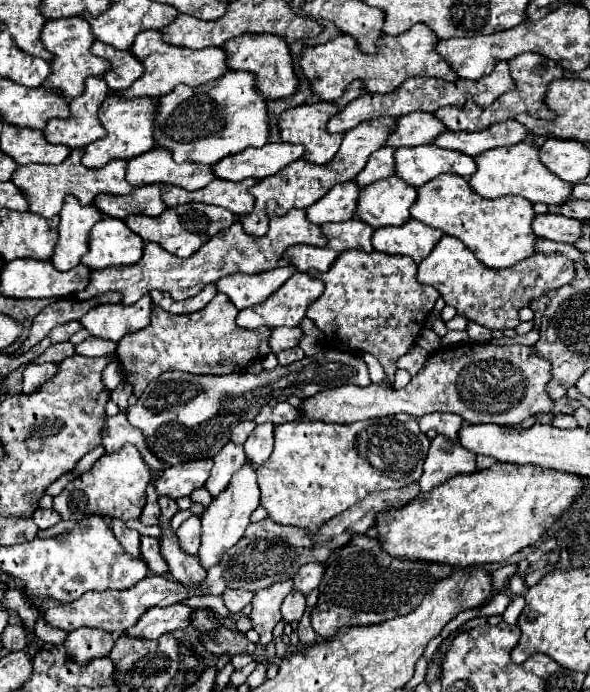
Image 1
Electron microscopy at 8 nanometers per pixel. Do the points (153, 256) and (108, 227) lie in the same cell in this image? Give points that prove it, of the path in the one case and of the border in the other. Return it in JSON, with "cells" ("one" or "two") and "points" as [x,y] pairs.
{"cells":"two","points":[[93,271],[106,269],[106,267],[111,266],[130,266],[134,265],[134,263],[138,263],[138,261],[142,259],[145,242]]}

